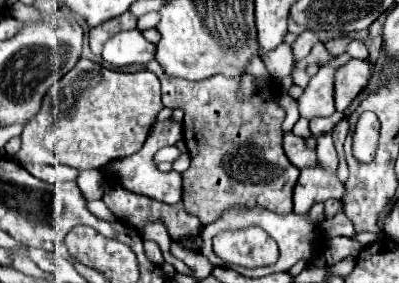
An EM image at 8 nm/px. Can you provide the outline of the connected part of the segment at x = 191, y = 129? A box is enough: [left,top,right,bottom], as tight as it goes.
[147,59,299,225]

